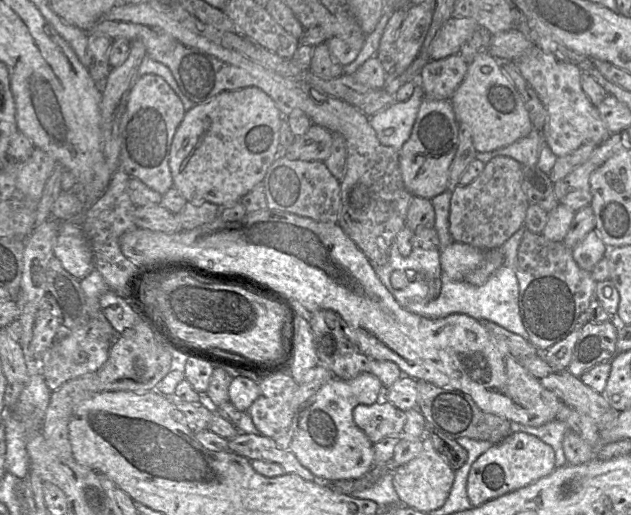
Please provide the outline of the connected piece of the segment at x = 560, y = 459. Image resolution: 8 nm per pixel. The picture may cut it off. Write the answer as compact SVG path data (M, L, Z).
M551 421L539 427L526 426L516 422L510 422L510 425L513 426L513 433L525 432L548 444L554 450L556 468L567 464L562 444L564 436L570 431L566 423Z

